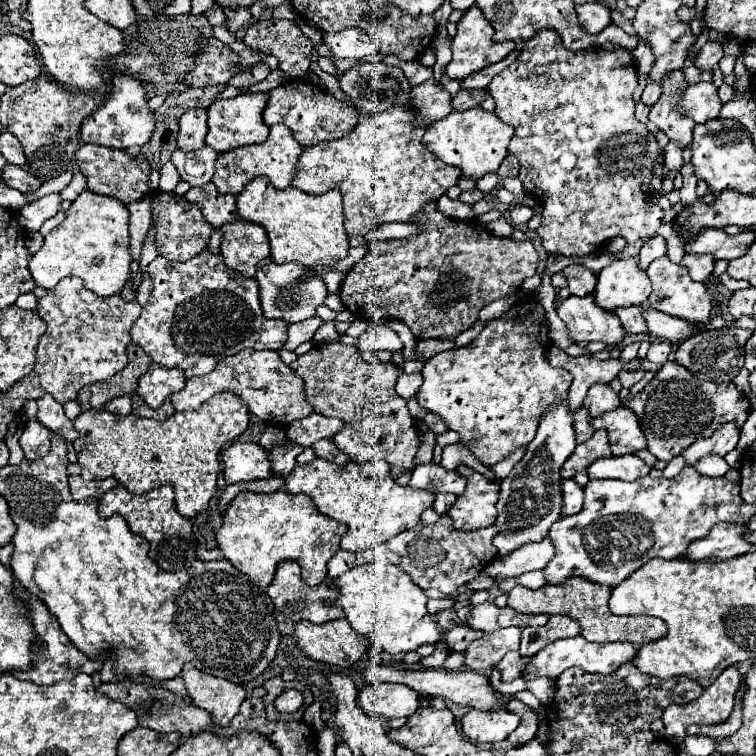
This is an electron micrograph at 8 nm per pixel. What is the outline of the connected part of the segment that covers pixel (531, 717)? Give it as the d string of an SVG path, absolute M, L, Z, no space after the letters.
M512 698L506 706L508 710L512 710L512 714L520 714L520 726L506 738L512 746L522 746L526 742L530 742L538 730L538 718L532 712L530 706L526 706L524 702Z

